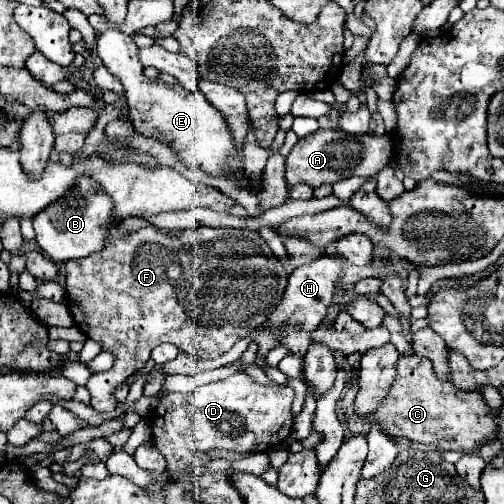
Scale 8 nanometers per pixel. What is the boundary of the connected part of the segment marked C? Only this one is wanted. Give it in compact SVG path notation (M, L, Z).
M400 355L396 379L388 389L388 395L380 399L372 415L362 415L362 421L372 427L378 425L388 437L428 443L442 451L472 453L482 441L496 437L496 419L488 415L488 407L480 393L462 391L450 381L440 381L434 375L432 361L420 355Z

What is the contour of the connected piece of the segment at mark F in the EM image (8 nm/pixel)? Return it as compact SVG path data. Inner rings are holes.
M140 229L142 235L110 235L104 249L84 259L66 263L66 305L84 335L108 349L116 361L110 371L96 373L86 383L92 395L92 407L98 413L116 409L114 389L130 375L140 371L150 359L150 351L160 343L172 343L194 359L214 359L226 353L238 339L248 337L252 327L264 323L280 303L286 279L290 275L266 245L266 241L250 229L198 229L166 235L156 229ZM240 273L274 275L280 281L246 281Z

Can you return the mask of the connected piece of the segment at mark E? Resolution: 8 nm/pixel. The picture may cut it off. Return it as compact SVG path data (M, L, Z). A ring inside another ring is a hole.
M120 29L104 31L98 37L96 45L98 57L102 59L104 67L124 85L130 107L130 121L138 133L146 137L160 135L160 139L168 141L170 147L178 153L180 159L186 161L190 169L204 169L208 173L236 179L232 175L226 175L224 171L224 161L232 153L230 129L226 127L220 111L216 111L200 91L190 93L180 85L166 85L162 81L146 79L138 61L138 47L132 41L132 35L126 35Z

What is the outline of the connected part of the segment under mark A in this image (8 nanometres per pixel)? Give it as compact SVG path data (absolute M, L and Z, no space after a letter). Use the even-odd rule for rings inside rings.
M318 129L312 135L298 139L286 157L286 181L288 185L308 183L310 187L320 187L324 183L336 183L354 175L372 177L392 161L392 139L388 135L348 135L338 129Z

